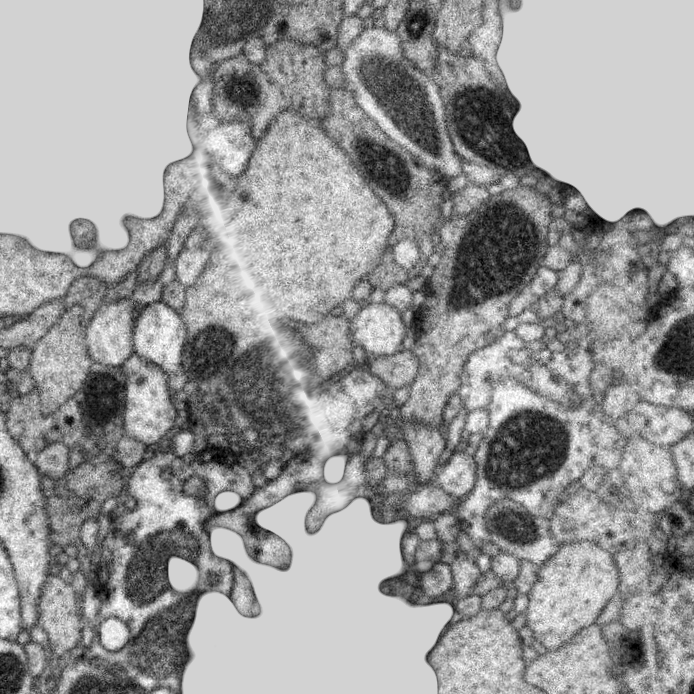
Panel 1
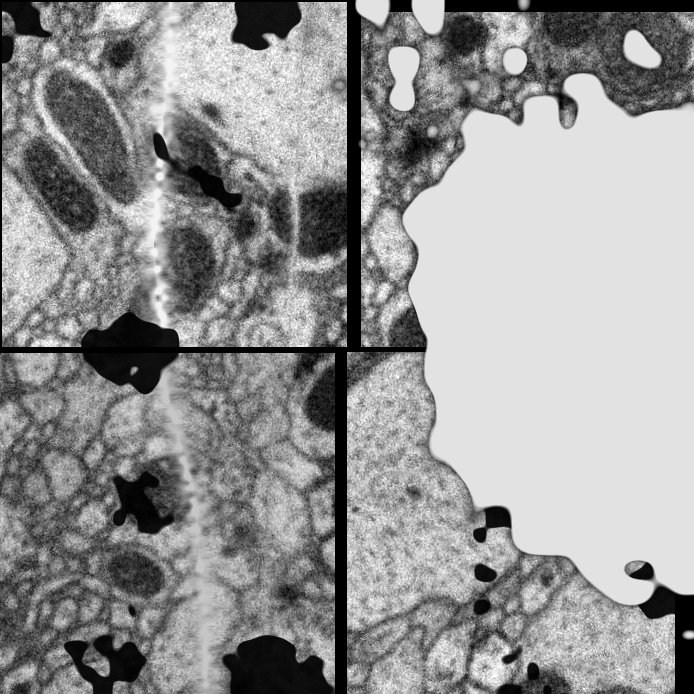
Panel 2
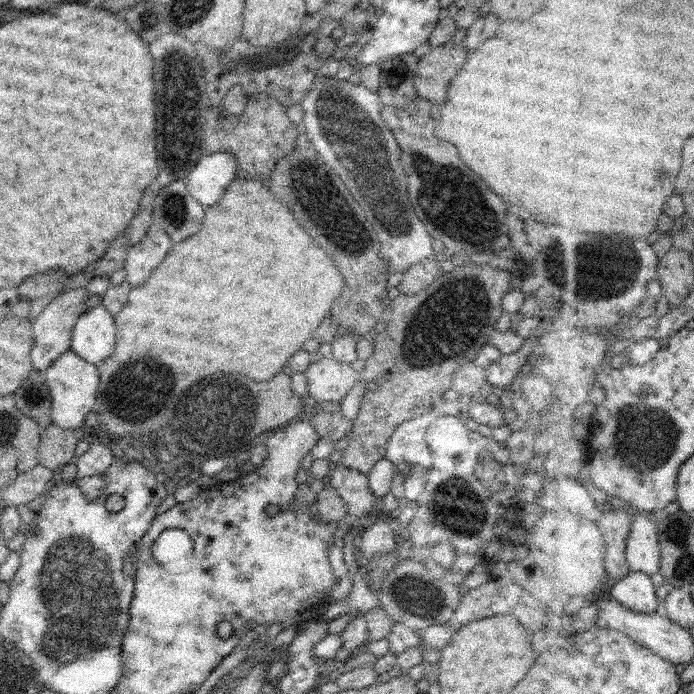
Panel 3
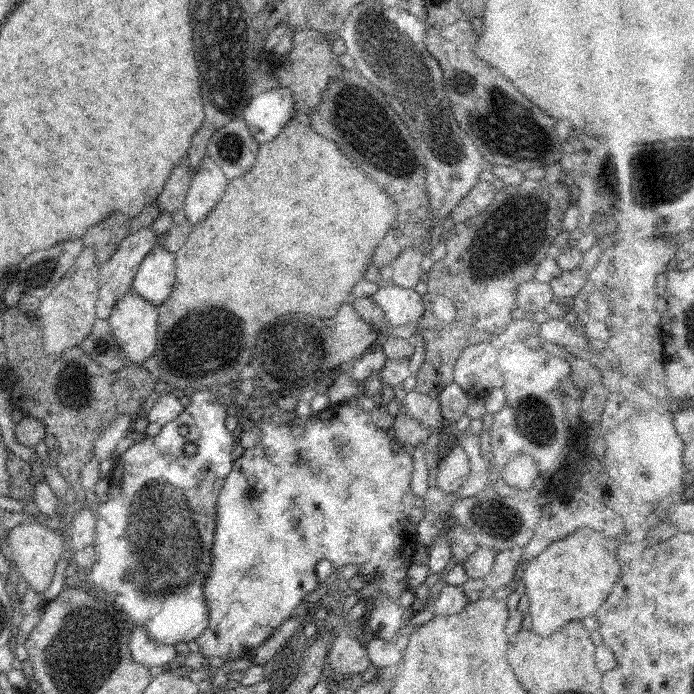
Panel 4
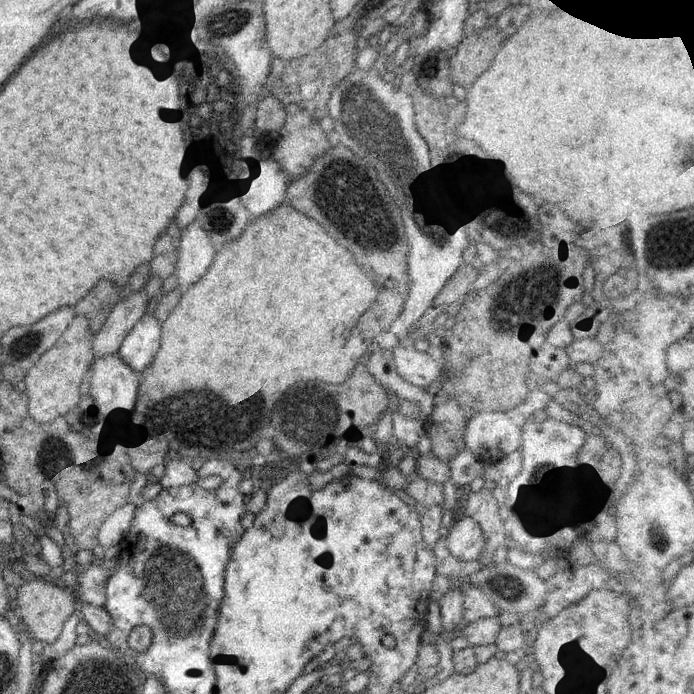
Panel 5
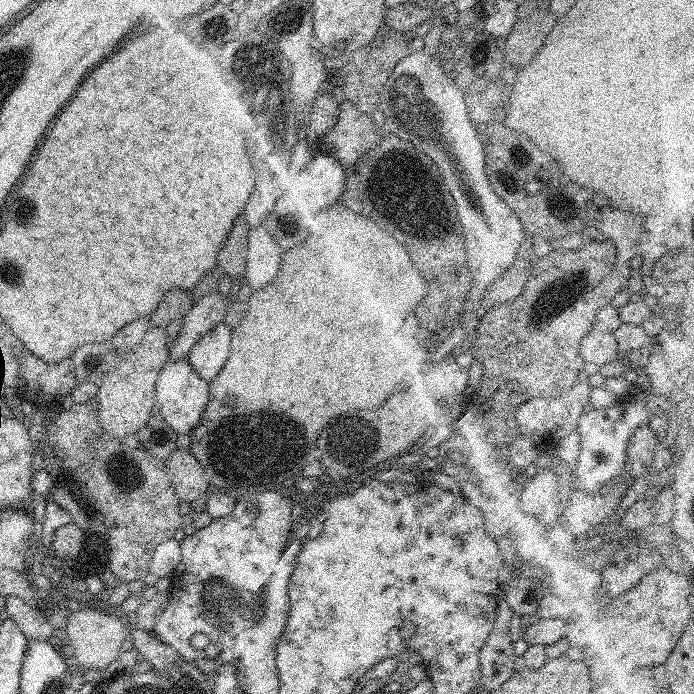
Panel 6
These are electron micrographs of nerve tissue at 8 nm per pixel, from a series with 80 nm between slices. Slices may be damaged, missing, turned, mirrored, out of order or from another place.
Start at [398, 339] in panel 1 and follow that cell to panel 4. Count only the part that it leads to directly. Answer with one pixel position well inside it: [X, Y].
[402, 307]

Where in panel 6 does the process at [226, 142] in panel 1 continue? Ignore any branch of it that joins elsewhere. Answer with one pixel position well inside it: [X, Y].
[320, 184]

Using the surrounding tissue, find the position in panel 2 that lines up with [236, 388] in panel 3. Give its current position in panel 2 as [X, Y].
[669, 22]

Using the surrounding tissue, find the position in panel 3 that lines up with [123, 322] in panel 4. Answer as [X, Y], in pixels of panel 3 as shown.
[59, 369]

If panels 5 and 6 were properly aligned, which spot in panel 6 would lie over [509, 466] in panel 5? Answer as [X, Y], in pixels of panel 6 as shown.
[564, 453]

